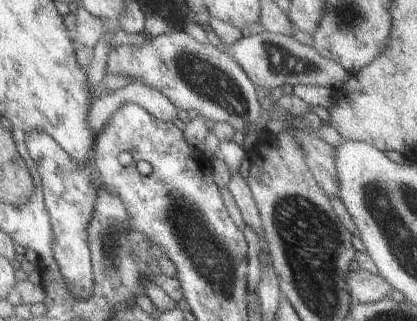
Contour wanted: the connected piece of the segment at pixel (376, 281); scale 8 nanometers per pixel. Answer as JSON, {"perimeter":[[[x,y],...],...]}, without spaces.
{"perimeter":[[[357,266],[351,270],[347,284],[354,304],[374,303],[388,297],[391,289],[381,275],[370,273]]]}

